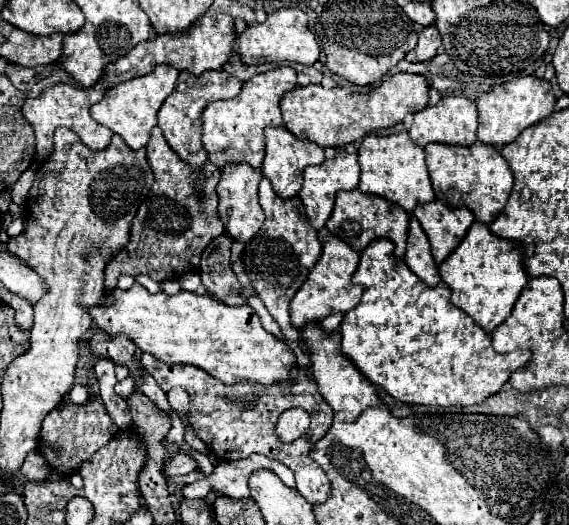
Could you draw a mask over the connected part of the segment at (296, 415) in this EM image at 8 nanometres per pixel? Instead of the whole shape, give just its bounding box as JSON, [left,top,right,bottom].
[277,409,309,441]

